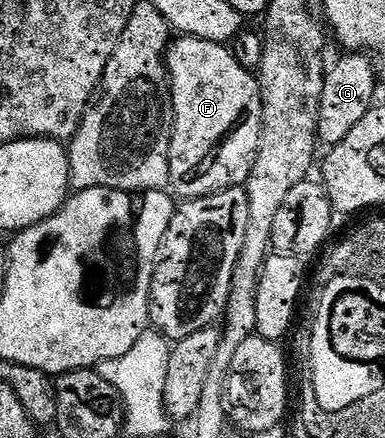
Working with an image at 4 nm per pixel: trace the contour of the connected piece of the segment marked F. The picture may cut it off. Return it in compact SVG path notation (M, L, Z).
M180 35L165 53L172 115L169 188L183 200L196 200L224 192L226 188L246 185L255 165L255 160L247 156L247 160L227 160L215 166L235 134L245 130L245 138L260 139L263 129L259 81L239 65L238 58L229 49L222 44Z

